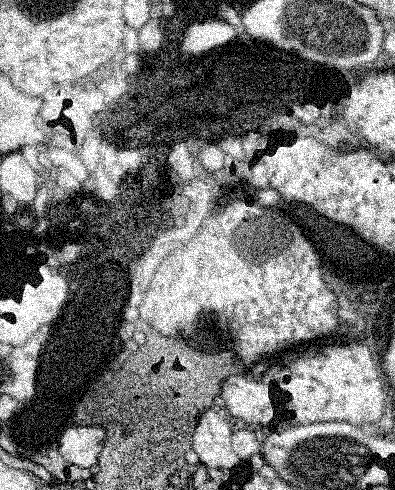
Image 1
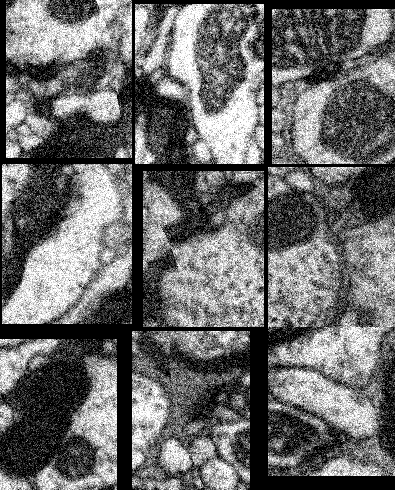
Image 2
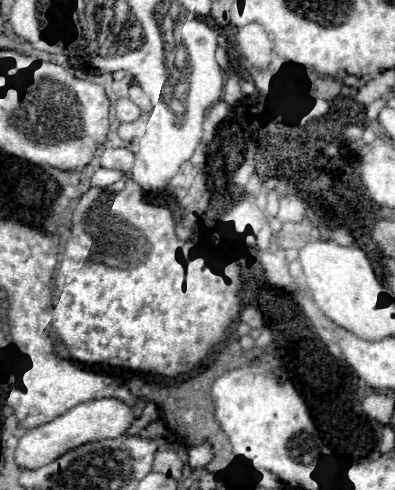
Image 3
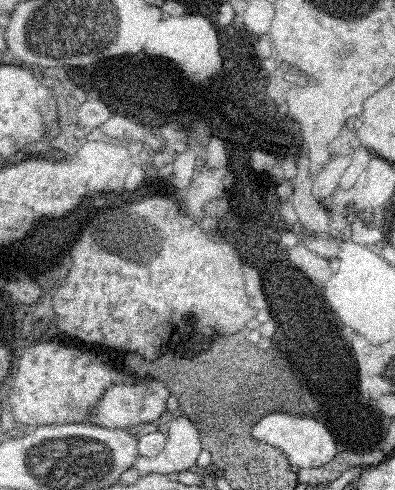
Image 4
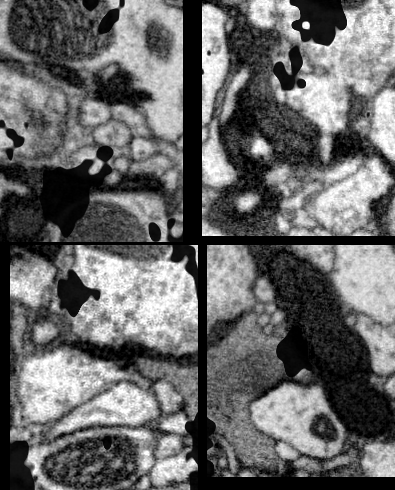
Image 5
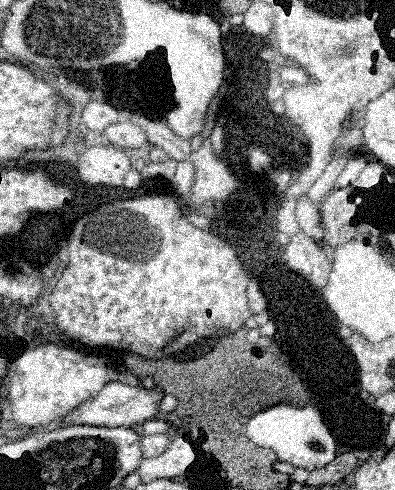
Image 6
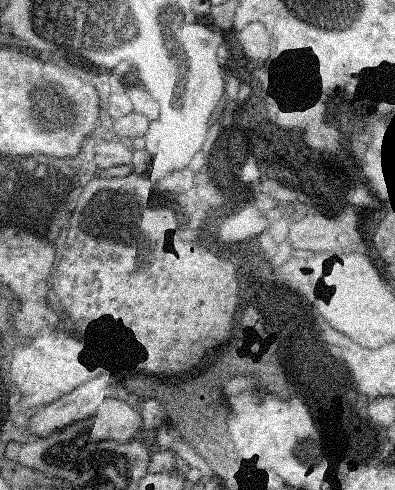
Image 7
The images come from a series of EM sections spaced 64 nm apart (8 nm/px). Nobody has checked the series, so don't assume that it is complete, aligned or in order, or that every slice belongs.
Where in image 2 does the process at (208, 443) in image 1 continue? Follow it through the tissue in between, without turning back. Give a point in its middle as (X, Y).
(222, 478)

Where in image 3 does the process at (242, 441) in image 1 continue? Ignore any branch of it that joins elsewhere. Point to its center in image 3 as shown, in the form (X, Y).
(166, 462)

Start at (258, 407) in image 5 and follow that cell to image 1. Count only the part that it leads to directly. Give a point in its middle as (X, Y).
(81, 445)

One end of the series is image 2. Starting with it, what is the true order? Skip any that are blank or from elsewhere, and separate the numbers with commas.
2, 3, 7, 5, 6, 4, 1

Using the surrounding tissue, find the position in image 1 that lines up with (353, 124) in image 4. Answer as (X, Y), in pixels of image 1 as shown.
(41, 124)

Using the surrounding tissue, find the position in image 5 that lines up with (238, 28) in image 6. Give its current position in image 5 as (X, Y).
(242, 18)

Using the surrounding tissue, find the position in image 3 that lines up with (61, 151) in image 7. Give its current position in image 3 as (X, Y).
(62, 154)

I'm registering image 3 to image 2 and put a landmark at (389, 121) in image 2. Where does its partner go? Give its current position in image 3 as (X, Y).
(16, 113)

